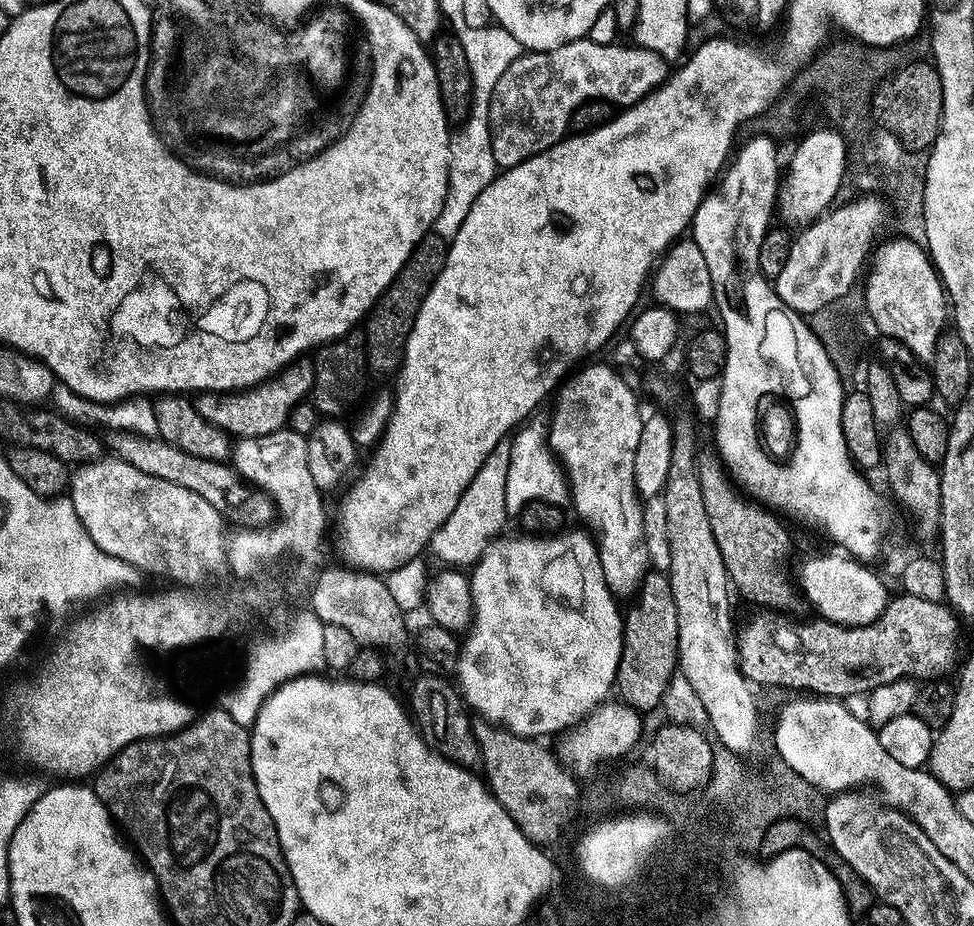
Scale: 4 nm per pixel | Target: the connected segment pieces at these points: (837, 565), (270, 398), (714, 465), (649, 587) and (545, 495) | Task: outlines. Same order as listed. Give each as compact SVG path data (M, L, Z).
M839 551L836 552L828 552L825 556L812 556L808 561L805 562L804 565L800 568L800 584L798 580L798 588L804 591L804 596L809 600L810 603L814 604L817 608L819 615L823 617L823 619L832 621L833 624L845 624L848 628L857 628L858 626L862 626L863 624L869 624L870 622L874 622L877 618L884 613L886 610L886 606L888 605L890 599L890 591L888 592L888 588L883 584L880 580L864 580L860 584L860 576L864 576L868 572L869 565L867 563L861 562L856 559L855 556L849 556L847 554L841 554Z
M301 358L287 364L263 384L243 392L227 394L208 394L203 397L204 404L199 405L202 418L206 418L216 428L227 432L229 437L265 436L281 431L287 425L290 414L299 404L305 403L316 387L316 365L311 359Z
M709 450L709 452L701 451L699 453L696 469L698 470L698 486L702 486L702 506L706 506L706 518L710 518L710 530L714 534L714 542L718 542L718 550L722 554L722 562L726 566L728 575L730 577L731 583L734 585L735 591L736 588L745 596L748 600L753 600L754 603L760 604L756 606L763 606L768 610L788 610L788 607L792 604L792 588L794 592L794 584L787 580L786 577L780 573L780 563L787 558L788 555L792 552L792 544L788 541L788 536L784 533L784 528L779 524L777 517L773 515L771 511L768 511L766 508L761 505L753 502L749 497L745 496L743 491L734 483L731 476L728 475L728 470L724 466L724 461L720 459L719 455L715 451Z
M649 571L641 579L633 602L623 613L624 649L616 671L615 687L620 688L623 703L645 714L661 707L668 682L678 672L678 614L672 597L672 581L663 571Z
M525 423L511 437L510 470L506 473L506 510L512 518L517 517L530 501L540 500L563 508L570 502L570 485L563 467L546 443L545 425L543 428L540 424L532 423Z

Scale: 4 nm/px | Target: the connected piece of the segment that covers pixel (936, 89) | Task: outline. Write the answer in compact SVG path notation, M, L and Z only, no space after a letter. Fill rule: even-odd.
M928 62L908 64L881 79L872 96L871 115L881 129L892 132L908 150L931 149L942 122L942 82L935 67Z

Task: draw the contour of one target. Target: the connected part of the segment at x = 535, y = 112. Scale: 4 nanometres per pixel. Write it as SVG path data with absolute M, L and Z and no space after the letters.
M585 38L545 52L521 51L520 57L510 62L506 74L498 78L498 86L494 86L494 94L490 98L488 117L497 169L513 168L514 165L526 162L531 156L536 156L557 144L559 140L565 139L569 127L564 123L564 116L570 118L574 110L582 106L582 102L604 100L613 106L627 106L637 104L655 88L660 87L670 75L669 61L645 48L631 47L627 48L623 42L599 44Z

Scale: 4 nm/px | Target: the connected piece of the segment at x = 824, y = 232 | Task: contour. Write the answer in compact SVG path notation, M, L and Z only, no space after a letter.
M876 194L857 195L855 198L841 203L841 208L836 206L824 212L822 219L813 220L801 231L804 233L800 237L796 236L793 239L786 266L783 267L782 274L778 275L774 281L776 292L785 303L786 308L792 308L801 314L809 314L822 310L827 304L834 304L836 300L843 298L857 287L858 281L873 255L874 245L877 243L876 235L883 230L884 223L888 220L888 208L880 200L884 201Z

